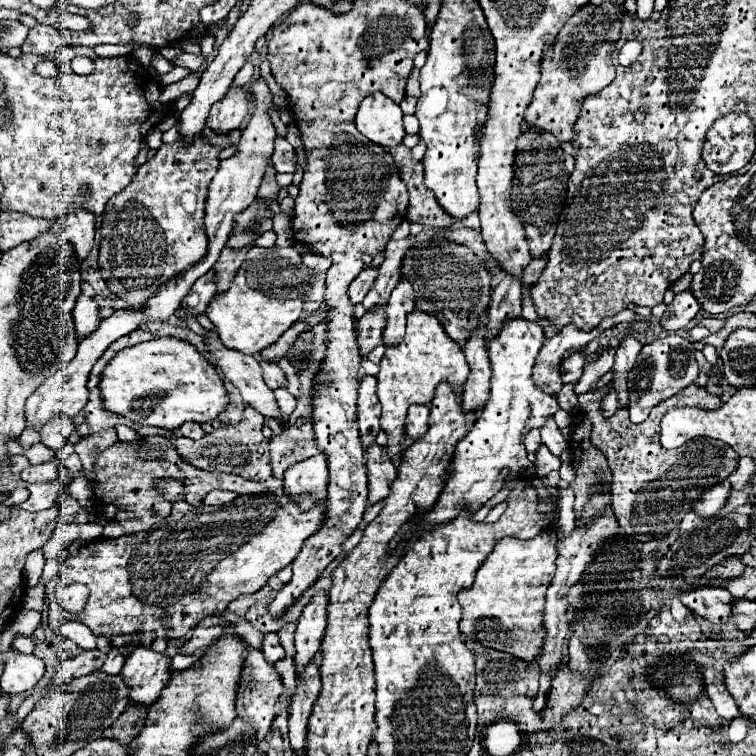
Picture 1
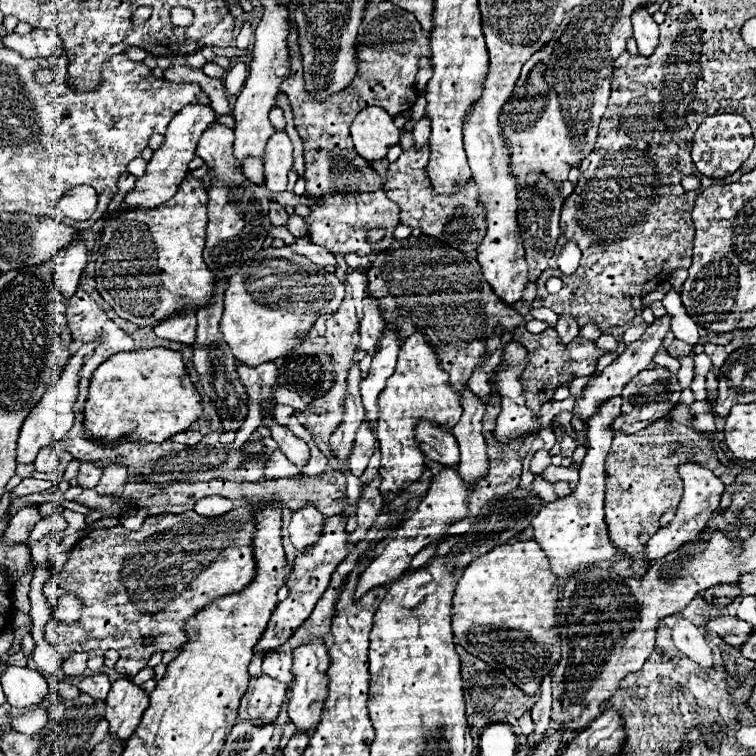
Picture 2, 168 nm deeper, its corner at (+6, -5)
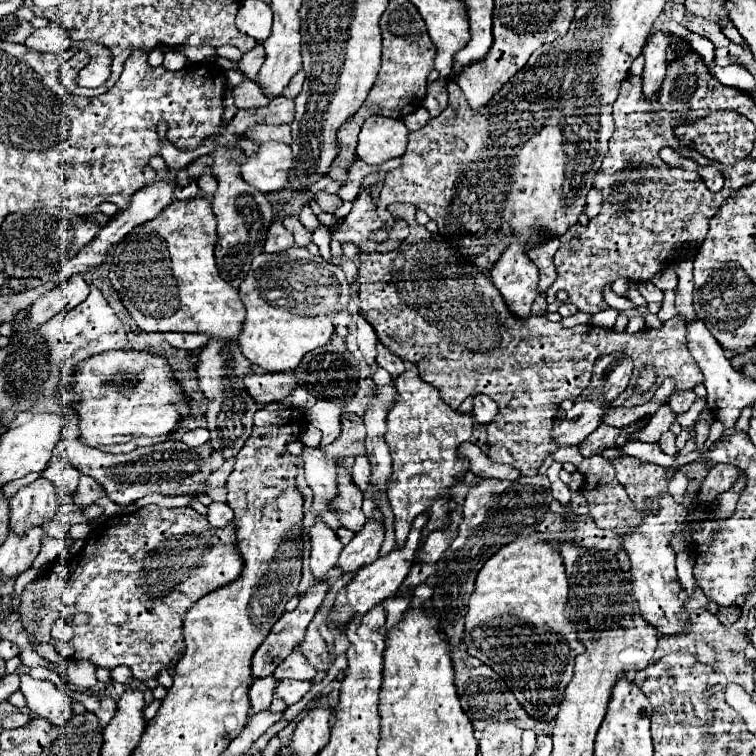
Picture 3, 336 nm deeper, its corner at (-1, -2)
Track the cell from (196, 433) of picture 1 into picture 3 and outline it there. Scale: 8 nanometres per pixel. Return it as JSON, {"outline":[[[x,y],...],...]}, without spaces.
{"outline":[[[195,428],[195,430],[189,430],[189,432],[183,434],[181,440],[183,440],[187,446],[197,448],[197,446],[201,446],[201,444],[205,444],[205,442],[209,440],[209,430],[207,430],[207,428]]]}

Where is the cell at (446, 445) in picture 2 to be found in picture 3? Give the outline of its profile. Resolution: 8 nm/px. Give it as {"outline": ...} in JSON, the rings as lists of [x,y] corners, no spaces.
{"outline":[[[463,442],[463,446],[459,446],[459,454],[463,454],[463,458],[469,460],[469,470],[475,476],[497,478],[497,480],[515,480],[519,476],[519,470],[515,470],[515,468],[511,468],[507,464],[491,462],[489,456],[483,454],[483,450],[477,444]]]}

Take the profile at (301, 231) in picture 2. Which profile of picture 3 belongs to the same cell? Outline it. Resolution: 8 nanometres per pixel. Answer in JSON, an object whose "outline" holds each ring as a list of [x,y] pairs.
{"outline":[[[319,224],[319,226],[313,230],[311,240],[313,240],[313,244],[319,246],[319,254],[329,262],[329,258],[331,258],[331,252],[329,252],[329,242],[331,242],[329,230],[327,230],[323,224]]]}

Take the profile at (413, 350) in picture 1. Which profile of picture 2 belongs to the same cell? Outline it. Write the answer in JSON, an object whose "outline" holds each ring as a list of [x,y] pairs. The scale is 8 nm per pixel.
{"outline":[[[414,333],[402,343],[396,369],[392,377],[386,381],[386,389],[378,397],[378,407],[378,443],[382,453],[380,493],[384,499],[388,499],[390,495],[402,493],[408,483],[418,481],[426,471],[428,461],[420,451],[420,443],[414,431],[418,421],[430,421],[450,431],[462,415],[458,393],[448,385],[448,375],[444,375],[432,347],[428,347],[420,333]]]}

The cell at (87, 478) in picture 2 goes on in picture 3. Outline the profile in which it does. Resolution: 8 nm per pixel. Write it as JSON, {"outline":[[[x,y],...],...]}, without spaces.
{"outline":[[[87,474],[79,476],[79,486],[73,494],[73,504],[87,508],[89,504],[93,504],[95,500],[103,498],[103,486],[99,486],[99,482],[95,482],[95,478],[87,478]]]}

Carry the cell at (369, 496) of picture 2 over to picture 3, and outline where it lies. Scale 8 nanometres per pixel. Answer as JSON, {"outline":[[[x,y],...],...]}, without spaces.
{"outline":[[[369,518],[369,522],[355,534],[355,538],[341,550],[337,566],[343,572],[357,572],[361,566],[367,566],[377,560],[383,544],[383,522],[381,518]]]}

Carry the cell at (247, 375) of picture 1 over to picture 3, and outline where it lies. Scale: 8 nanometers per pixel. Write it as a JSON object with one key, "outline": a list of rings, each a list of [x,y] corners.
{"outline":[[[303,446],[301,460],[303,460],[303,468],[305,468],[305,480],[315,494],[313,508],[317,512],[321,512],[321,520],[327,522],[327,526],[337,530],[341,526],[341,522],[333,514],[333,508],[329,506],[329,502],[337,494],[335,462],[329,460],[319,448],[311,448],[311,446]]]}

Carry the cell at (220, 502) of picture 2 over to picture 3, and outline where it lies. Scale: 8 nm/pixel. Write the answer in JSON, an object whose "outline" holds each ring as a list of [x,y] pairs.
{"outline":[[[211,502],[207,506],[207,520],[211,526],[221,528],[233,520],[233,510],[227,506],[227,502]]]}

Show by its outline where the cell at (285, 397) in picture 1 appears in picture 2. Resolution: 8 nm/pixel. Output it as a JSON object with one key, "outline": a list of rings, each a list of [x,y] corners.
{"outline":[[[294,414],[289,418],[288,428],[290,431],[292,431],[292,433],[294,433],[294,435],[296,435],[296,437],[300,437],[302,441],[306,441],[306,443],[310,441],[310,435],[308,435],[308,431],[306,431],[306,429],[300,425]]]}

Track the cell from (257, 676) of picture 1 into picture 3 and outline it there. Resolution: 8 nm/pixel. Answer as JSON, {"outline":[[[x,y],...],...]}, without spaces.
{"outline":[[[281,680],[275,686],[275,696],[281,698],[287,706],[299,702],[307,692],[309,692],[311,682],[301,682],[301,680]]]}

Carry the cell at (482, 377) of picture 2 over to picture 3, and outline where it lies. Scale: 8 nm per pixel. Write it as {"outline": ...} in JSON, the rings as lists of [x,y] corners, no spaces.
{"outline":[[[479,394],[473,398],[473,414],[479,424],[489,424],[497,414],[497,404],[493,398]]]}

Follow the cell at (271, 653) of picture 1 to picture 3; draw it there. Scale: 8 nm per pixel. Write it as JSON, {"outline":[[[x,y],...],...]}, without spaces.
{"outline":[[[295,648],[273,672],[273,676],[277,680],[285,680],[285,678],[295,678],[295,680],[311,680],[315,676],[315,668],[307,662],[307,658]]]}

